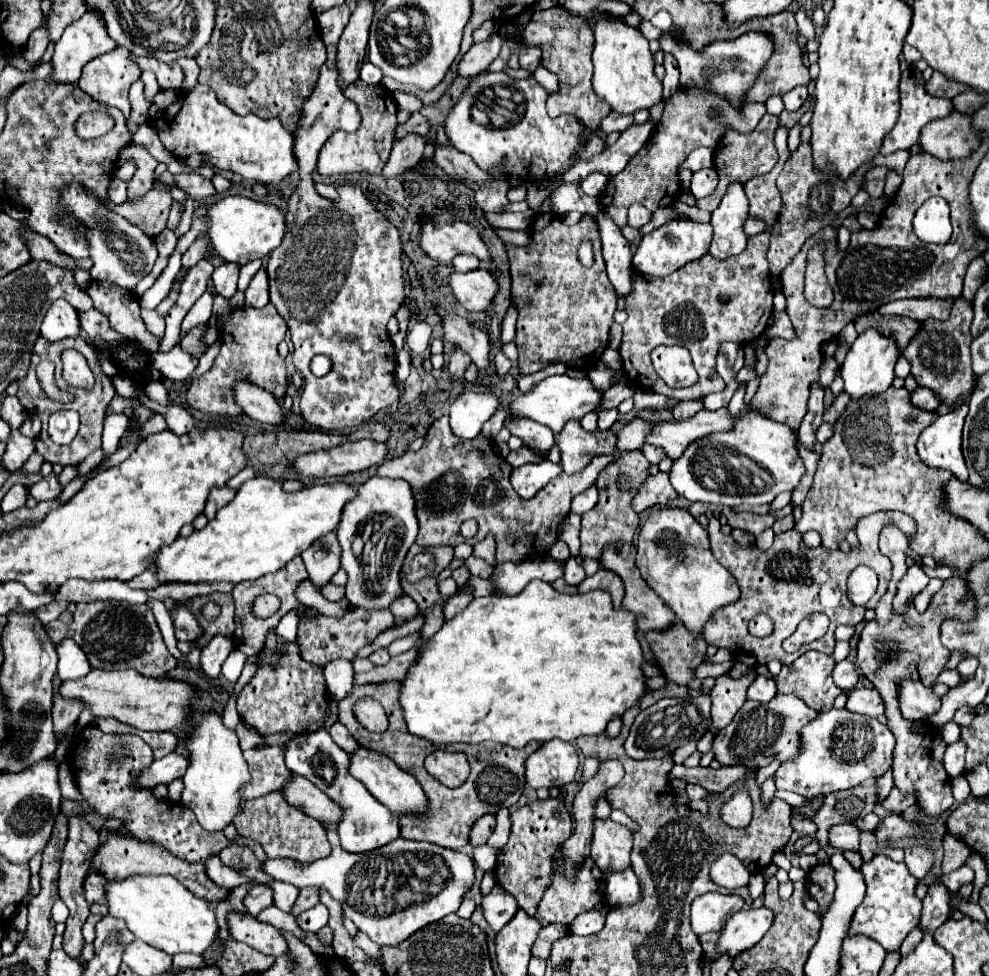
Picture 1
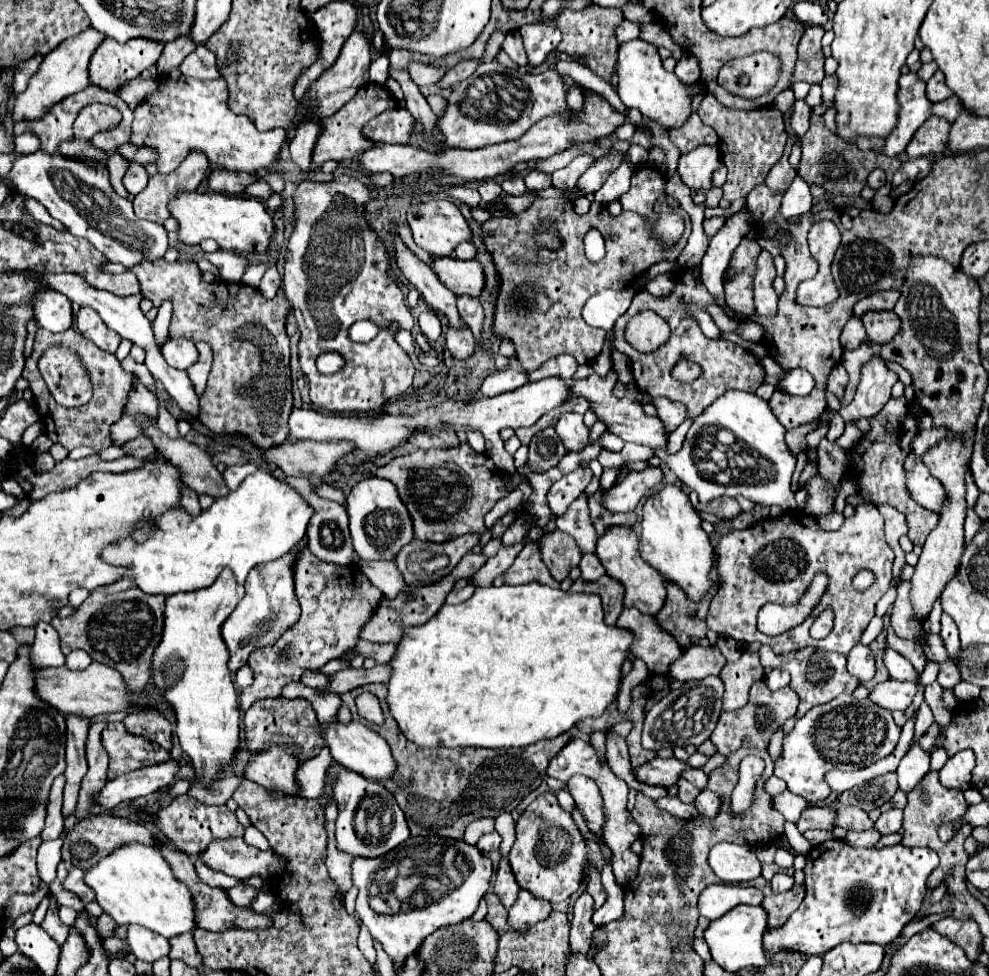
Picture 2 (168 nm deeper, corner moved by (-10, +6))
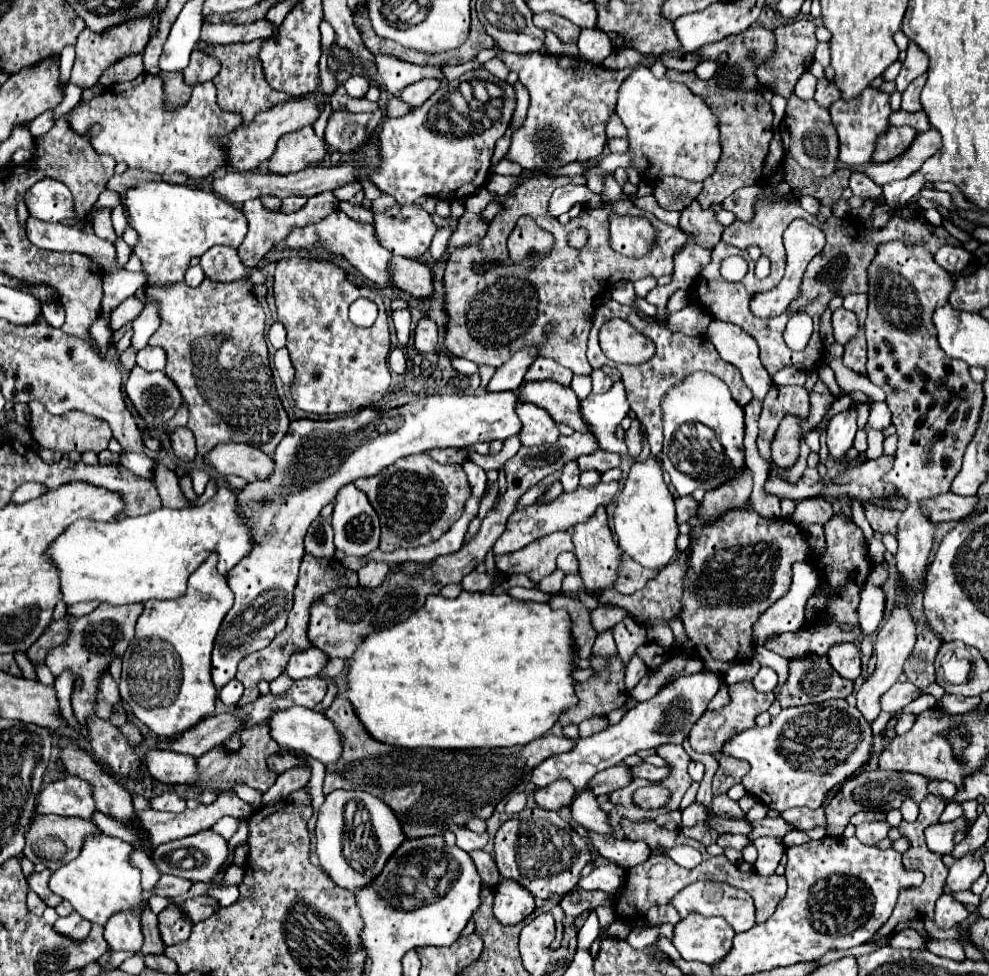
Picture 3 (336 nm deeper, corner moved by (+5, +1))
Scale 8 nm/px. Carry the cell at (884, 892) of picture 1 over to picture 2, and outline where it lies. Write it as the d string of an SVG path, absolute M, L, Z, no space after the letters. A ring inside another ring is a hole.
M829 839L813 847L807 855L803 869L807 885L805 899L799 909L789 915L785 925L763 933L763 949L767 953L799 951L803 955L823 955L845 941L887 945L921 909L927 891L925 881L937 865L939 857L933 849L925 847L895 845L863 849L839 839ZM863 887L869 889L867 901L863 901ZM855 897L861 897L861 901L855 903Z

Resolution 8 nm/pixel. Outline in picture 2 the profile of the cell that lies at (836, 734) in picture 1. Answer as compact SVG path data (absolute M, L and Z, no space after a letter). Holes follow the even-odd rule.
M839 695L829 703L815 705L801 719L789 735L783 737L783 749L775 761L775 775L787 783L787 789L807 801L823 801L831 789L825 783L825 773L831 769L859 771L871 763L893 753L901 731L895 727L891 711L871 703L857 701L853 695Z

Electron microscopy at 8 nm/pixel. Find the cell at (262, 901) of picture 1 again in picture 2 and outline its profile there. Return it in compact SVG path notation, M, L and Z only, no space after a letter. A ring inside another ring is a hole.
M235 885L231 889L225 891L229 901L235 905L235 907L249 907L251 901L255 899L255 895L259 893L259 889L255 887L247 887L247 885Z

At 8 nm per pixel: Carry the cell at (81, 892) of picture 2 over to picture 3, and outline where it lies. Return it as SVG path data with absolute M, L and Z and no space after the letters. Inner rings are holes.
M44 870L44 872L40 872L40 874L32 874L30 878L28 878L28 884L30 884L30 888L48 904L48 906L58 906L60 902L62 902L62 898L56 898L56 894L52 894L52 890L48 890L48 878L52 876L52 872L50 870Z

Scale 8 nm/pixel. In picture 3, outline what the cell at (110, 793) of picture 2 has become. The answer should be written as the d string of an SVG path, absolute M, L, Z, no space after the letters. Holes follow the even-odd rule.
M76 776L54 780L52 784L44 786L36 802L36 814L92 818L94 812L96 802L92 796L92 786L88 786L88 782Z

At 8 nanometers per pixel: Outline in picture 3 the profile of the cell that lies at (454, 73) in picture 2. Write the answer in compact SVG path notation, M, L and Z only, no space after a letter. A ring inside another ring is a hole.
M424 78L420 82L414 82L412 86L406 86L402 92L400 92L400 98L408 104L412 104L414 108L424 104L438 88L440 88L440 80L438 78Z

